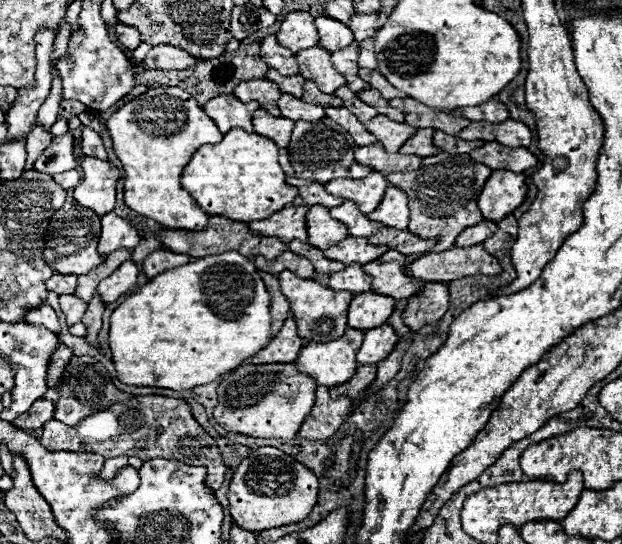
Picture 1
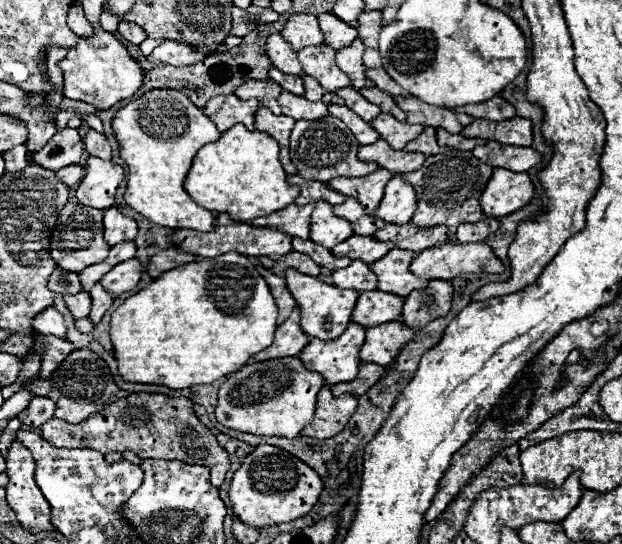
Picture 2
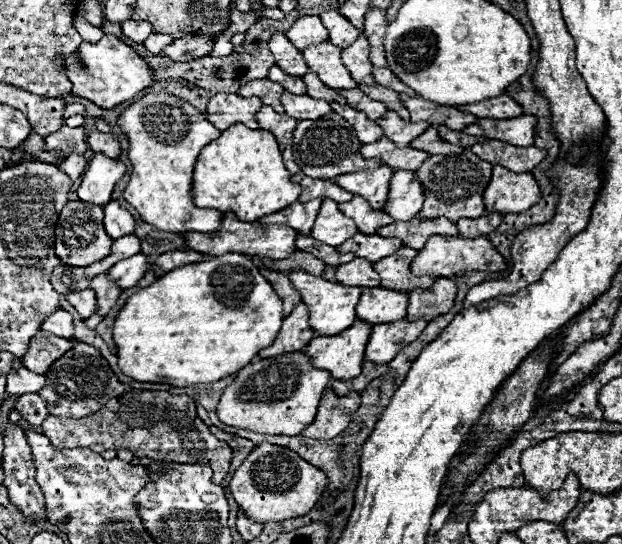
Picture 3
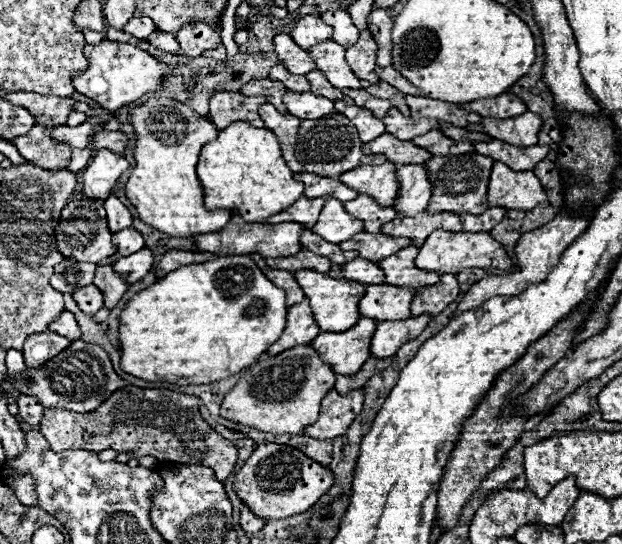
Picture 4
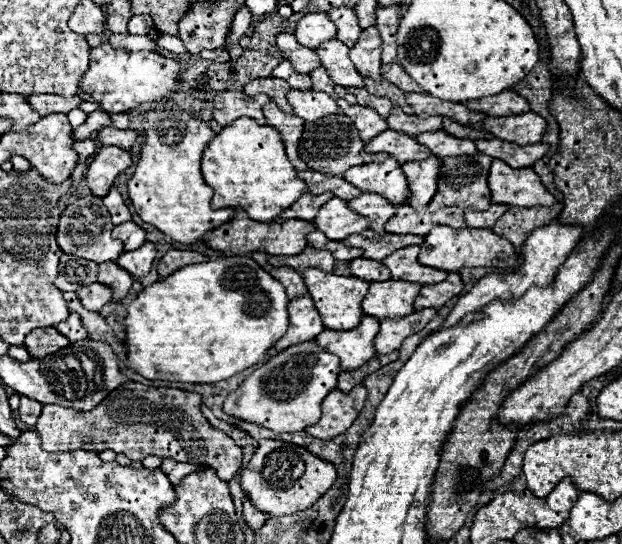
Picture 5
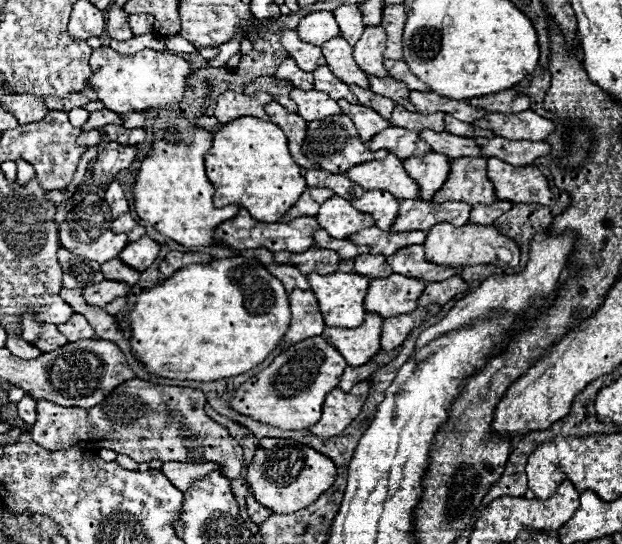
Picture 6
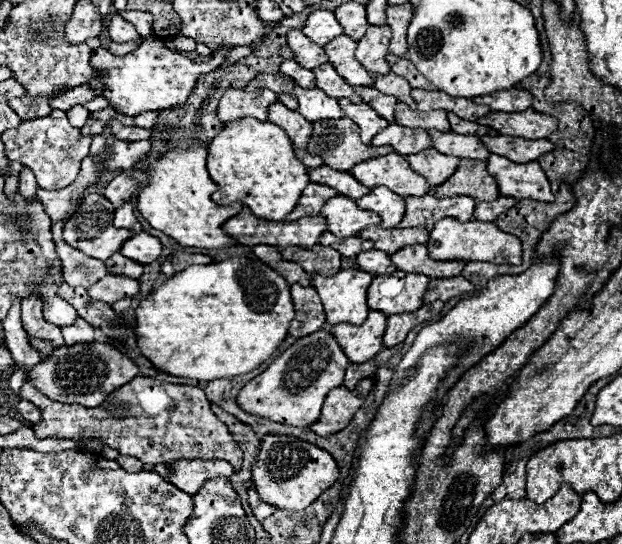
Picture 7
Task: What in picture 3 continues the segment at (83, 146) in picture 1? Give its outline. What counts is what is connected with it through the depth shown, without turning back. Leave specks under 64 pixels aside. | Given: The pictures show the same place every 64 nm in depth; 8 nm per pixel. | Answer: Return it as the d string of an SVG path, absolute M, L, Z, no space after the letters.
M90 130L88 132L88 148L94 154L104 154L108 158L114 158L114 156L118 156L120 144L112 134L102 134L98 130Z

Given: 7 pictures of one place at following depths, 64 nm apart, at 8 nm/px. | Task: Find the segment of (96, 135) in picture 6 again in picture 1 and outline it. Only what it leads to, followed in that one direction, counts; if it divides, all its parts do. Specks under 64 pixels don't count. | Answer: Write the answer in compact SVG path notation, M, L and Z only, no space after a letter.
M68 170L68 172L62 172L62 174L54 174L52 178L62 190L72 190L80 182L78 170Z

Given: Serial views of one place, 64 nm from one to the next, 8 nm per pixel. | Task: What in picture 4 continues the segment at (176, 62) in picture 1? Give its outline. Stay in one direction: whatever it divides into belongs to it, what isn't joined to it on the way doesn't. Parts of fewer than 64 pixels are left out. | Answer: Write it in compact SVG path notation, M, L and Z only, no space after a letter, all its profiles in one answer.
M188 24L178 34L180 50L176 54L196 58L196 56L204 54L206 50L214 50L220 44L218 30L220 30L218 26L214 28L208 24Z

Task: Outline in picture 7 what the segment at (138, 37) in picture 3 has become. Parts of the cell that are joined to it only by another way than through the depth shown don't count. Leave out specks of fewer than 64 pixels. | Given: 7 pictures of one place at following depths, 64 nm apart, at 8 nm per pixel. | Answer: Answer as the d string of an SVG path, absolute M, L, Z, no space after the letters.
M120 12L128 22L132 22L134 26L136 26L136 30L138 30L138 34L140 36L150 36L152 34L152 14L148 14L148 12Z

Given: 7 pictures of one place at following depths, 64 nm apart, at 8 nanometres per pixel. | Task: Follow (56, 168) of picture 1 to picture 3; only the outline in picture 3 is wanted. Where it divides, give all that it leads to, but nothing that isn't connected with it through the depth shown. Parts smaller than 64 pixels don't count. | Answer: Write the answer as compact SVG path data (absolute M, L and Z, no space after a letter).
M62 126L58 132L46 138L46 150L50 154L60 154L60 160L66 160L72 154L84 154L88 150L86 144L86 130L80 128L70 128Z

